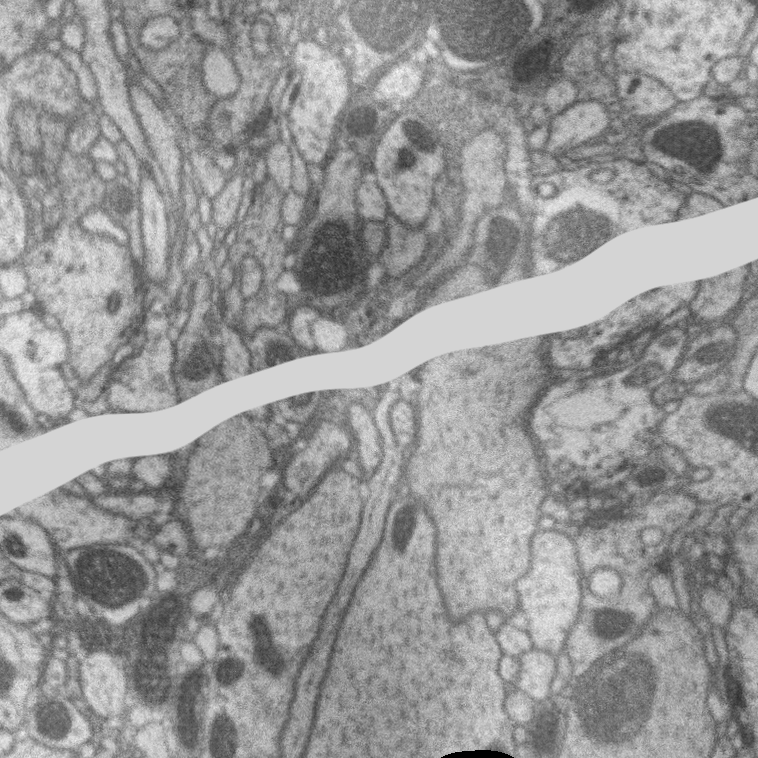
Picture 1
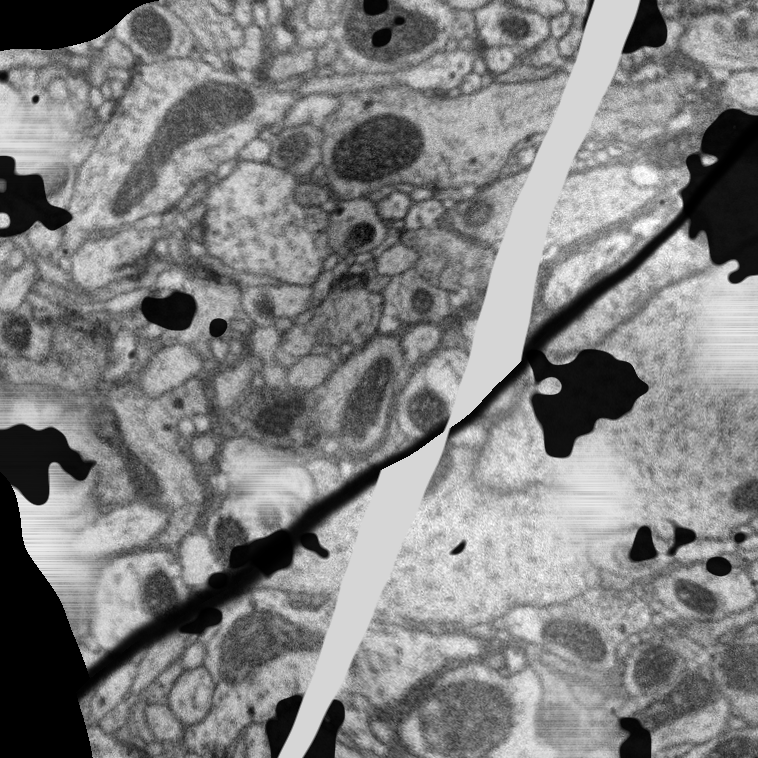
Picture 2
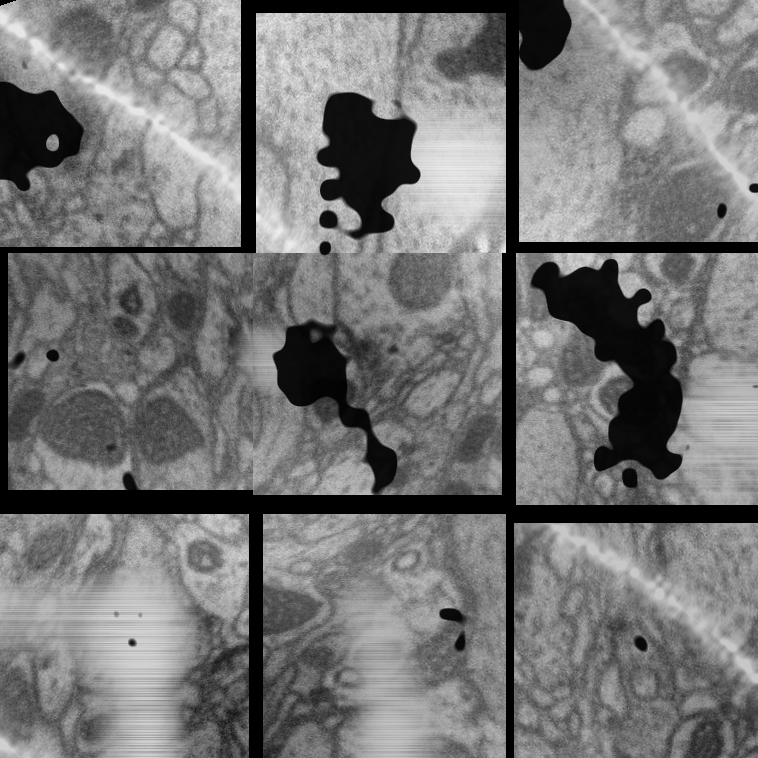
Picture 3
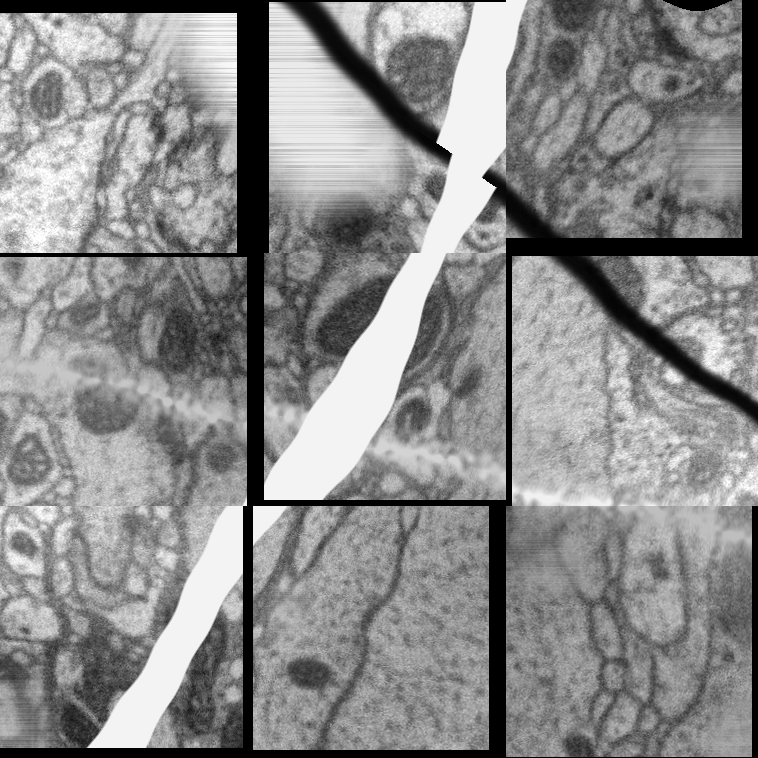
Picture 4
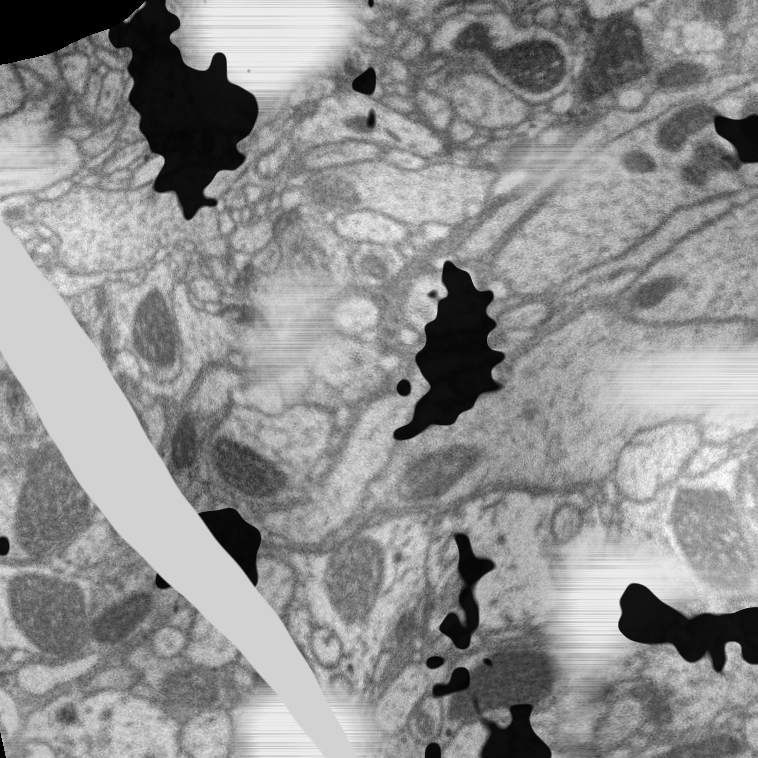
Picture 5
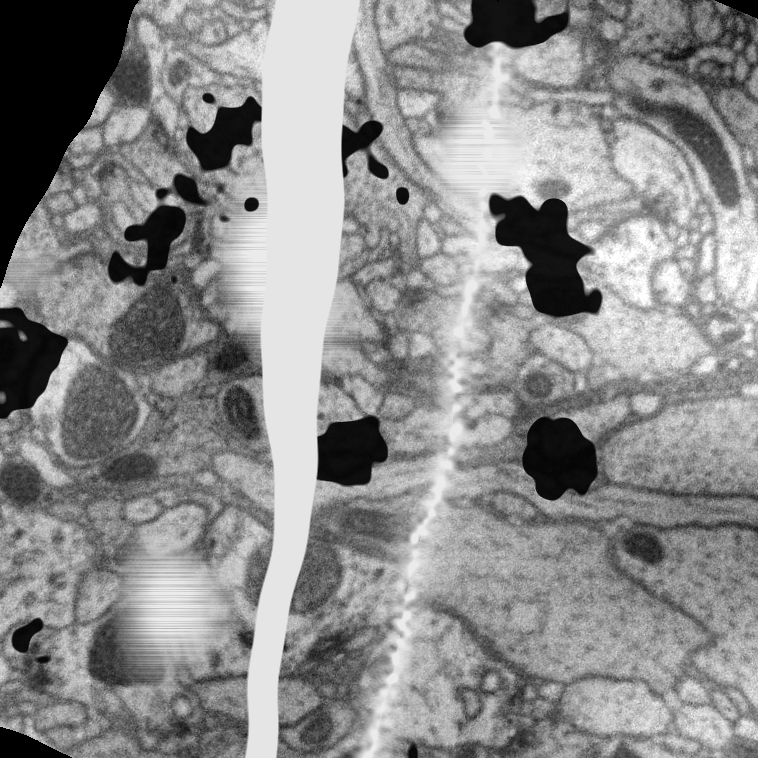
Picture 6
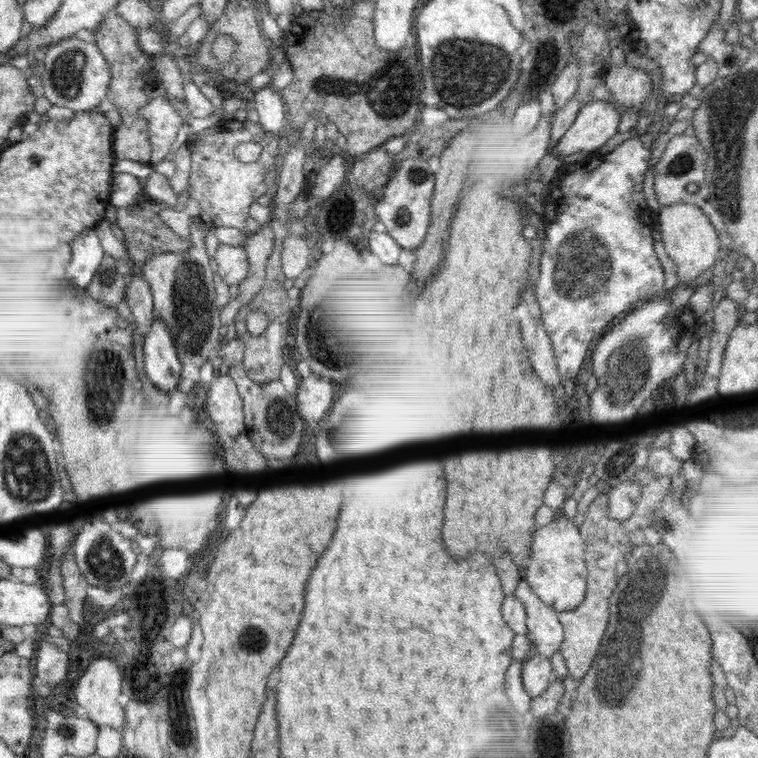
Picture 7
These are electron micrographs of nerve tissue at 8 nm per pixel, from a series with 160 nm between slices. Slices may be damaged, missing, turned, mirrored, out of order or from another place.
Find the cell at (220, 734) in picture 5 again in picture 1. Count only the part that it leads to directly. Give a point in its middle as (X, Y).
(645, 98)

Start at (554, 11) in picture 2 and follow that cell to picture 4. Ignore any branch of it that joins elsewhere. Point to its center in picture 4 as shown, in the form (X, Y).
(31, 469)

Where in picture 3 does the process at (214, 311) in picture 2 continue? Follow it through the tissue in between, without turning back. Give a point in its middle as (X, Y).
(540, 631)

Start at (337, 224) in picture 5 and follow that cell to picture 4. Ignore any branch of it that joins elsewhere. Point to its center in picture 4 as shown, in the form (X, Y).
(216, 390)

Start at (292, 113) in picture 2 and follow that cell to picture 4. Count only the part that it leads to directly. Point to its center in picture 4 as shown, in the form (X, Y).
(35, 318)

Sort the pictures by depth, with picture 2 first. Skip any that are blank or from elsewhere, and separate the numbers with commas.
2, 4, 7, 3, 1, 6, 5

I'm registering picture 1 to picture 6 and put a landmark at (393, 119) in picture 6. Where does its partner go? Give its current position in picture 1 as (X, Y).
(118, 83)

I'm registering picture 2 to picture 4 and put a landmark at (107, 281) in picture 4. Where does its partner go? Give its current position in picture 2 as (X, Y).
(255, 194)

